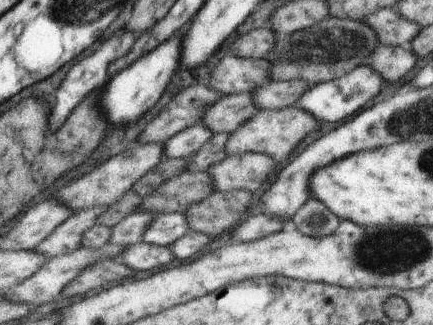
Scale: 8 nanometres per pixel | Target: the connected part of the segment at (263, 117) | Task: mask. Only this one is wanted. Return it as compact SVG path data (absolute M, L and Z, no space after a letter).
M299 105L289 106L278 110L261 110L249 121L245 122L231 133L226 142L228 155L242 153L264 153L271 156L278 164L286 163L287 157L293 149L315 129L319 129L321 122Z

